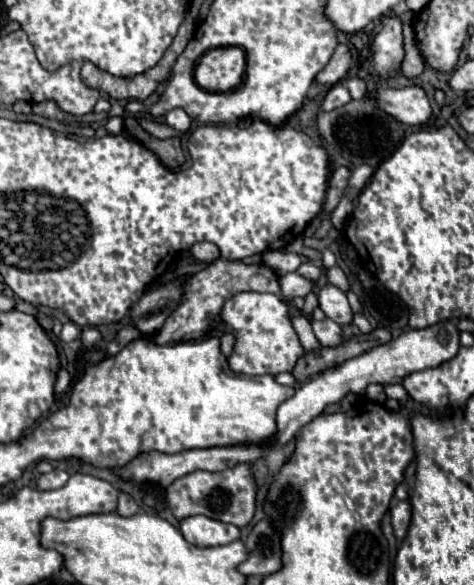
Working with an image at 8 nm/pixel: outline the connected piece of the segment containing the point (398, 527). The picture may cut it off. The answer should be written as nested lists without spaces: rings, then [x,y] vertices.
[[[409,500],[397,502],[391,508],[391,524],[393,524],[393,532],[395,532],[397,540],[405,538],[409,522],[411,522],[411,504],[409,504]]]

